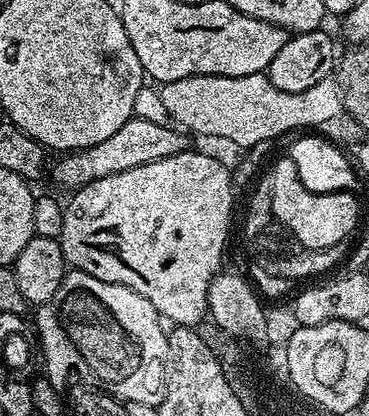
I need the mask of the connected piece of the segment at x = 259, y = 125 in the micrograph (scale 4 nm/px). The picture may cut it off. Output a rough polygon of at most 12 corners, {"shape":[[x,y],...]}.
{"shape":[[264,73],[159,90],[193,136],[245,149],[344,111],[332,77],[282,93]]}

